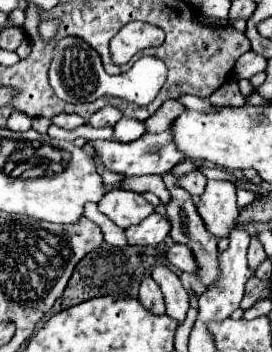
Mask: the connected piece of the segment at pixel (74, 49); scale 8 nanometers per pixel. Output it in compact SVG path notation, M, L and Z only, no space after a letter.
M71 36L57 42L53 62L49 68L49 82L57 98L71 102L71 104L93 102L101 96L117 96L127 102L145 106L155 100L157 92L165 84L165 78L167 78L167 66L157 56L149 56L149 54L143 54L127 72L119 76L109 76L103 70L99 54L81 38L71 38Z

